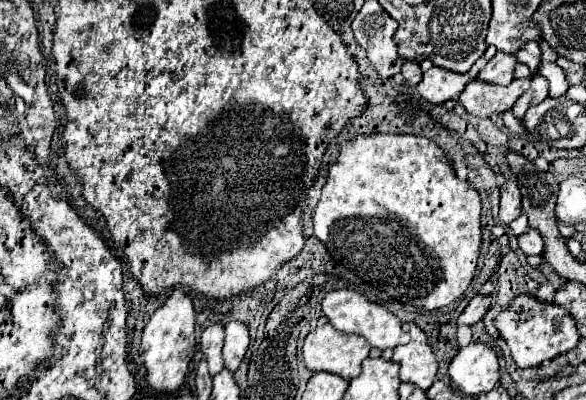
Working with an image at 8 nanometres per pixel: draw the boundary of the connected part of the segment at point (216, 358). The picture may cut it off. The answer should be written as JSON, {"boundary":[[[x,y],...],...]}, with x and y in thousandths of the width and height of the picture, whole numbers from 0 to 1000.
{"boundary":[[[362,810],[345,830],[345,880],[355,900],[358,935],[372,935],[382,920],[382,895],[379,895],[379,865],[382,865],[382,815],[379,810]]]}

